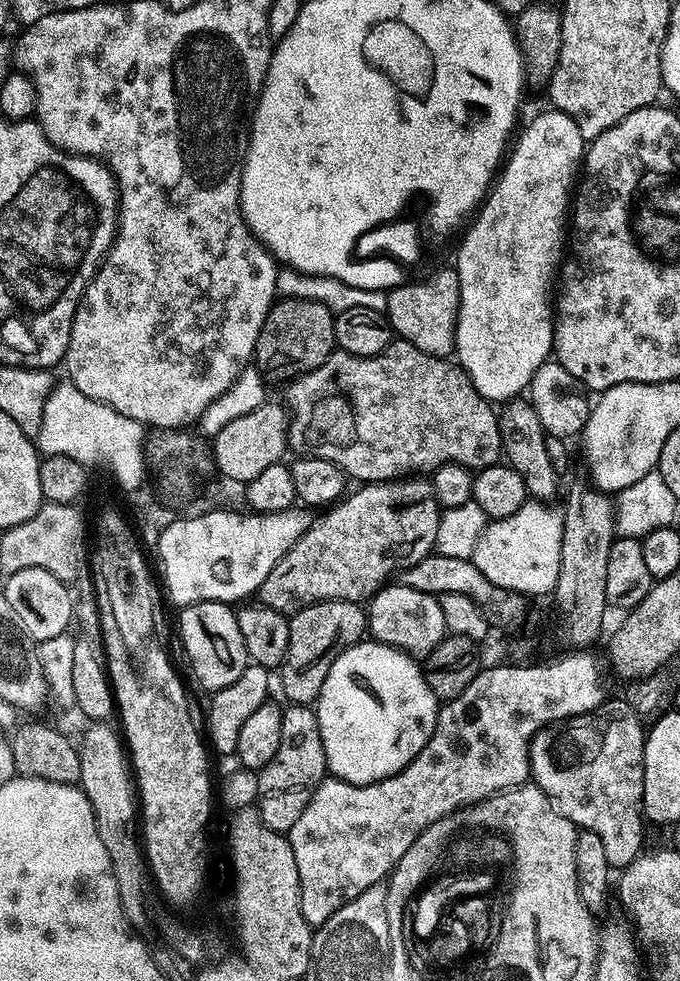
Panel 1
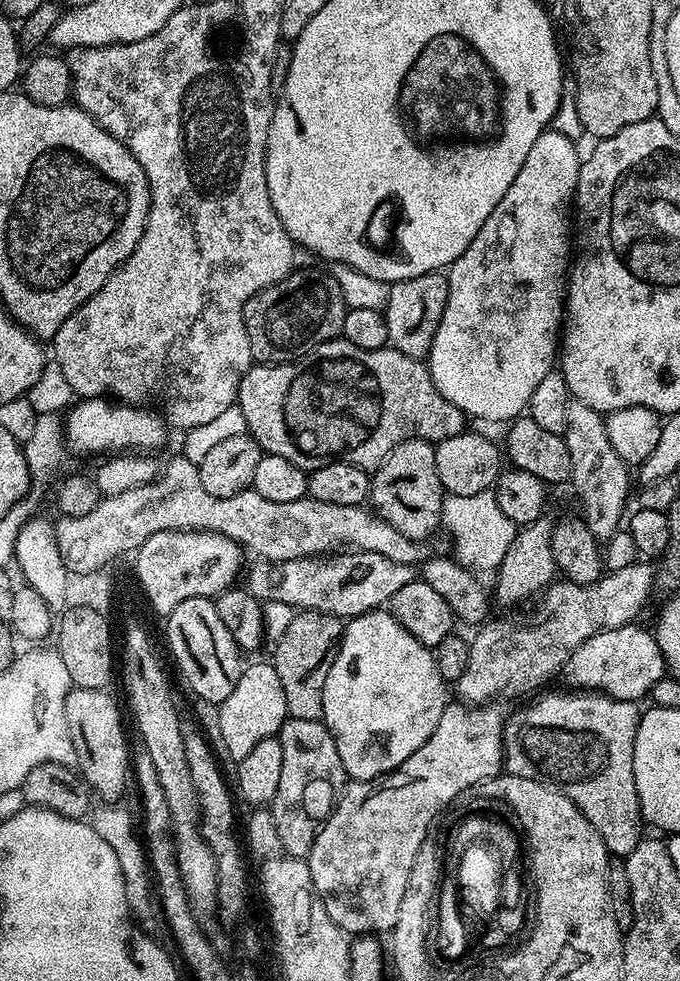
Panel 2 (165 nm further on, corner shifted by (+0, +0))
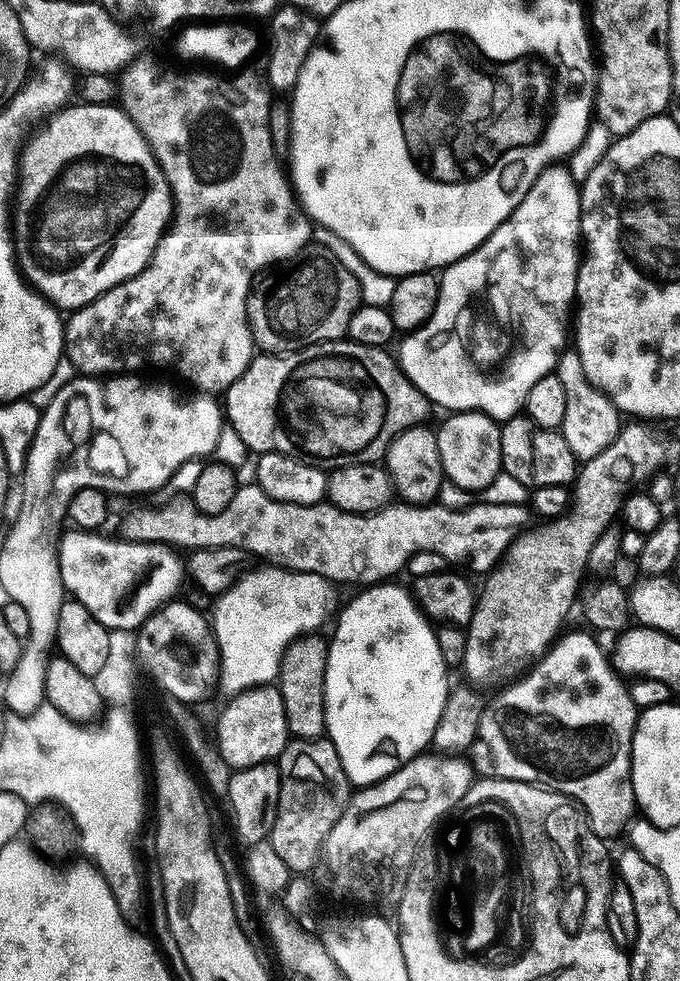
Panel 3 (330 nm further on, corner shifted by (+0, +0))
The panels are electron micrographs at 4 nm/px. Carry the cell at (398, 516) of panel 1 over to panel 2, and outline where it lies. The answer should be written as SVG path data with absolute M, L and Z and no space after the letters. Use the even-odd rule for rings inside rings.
M404 440L384 459L382 466L371 473L372 490L370 493L370 504L376 515L380 516L398 534L406 534L406 538L427 541L427 536L435 528L439 529L442 524L442 506L444 505L445 490L438 478L438 466L434 466L434 454L436 444L430 440Z

